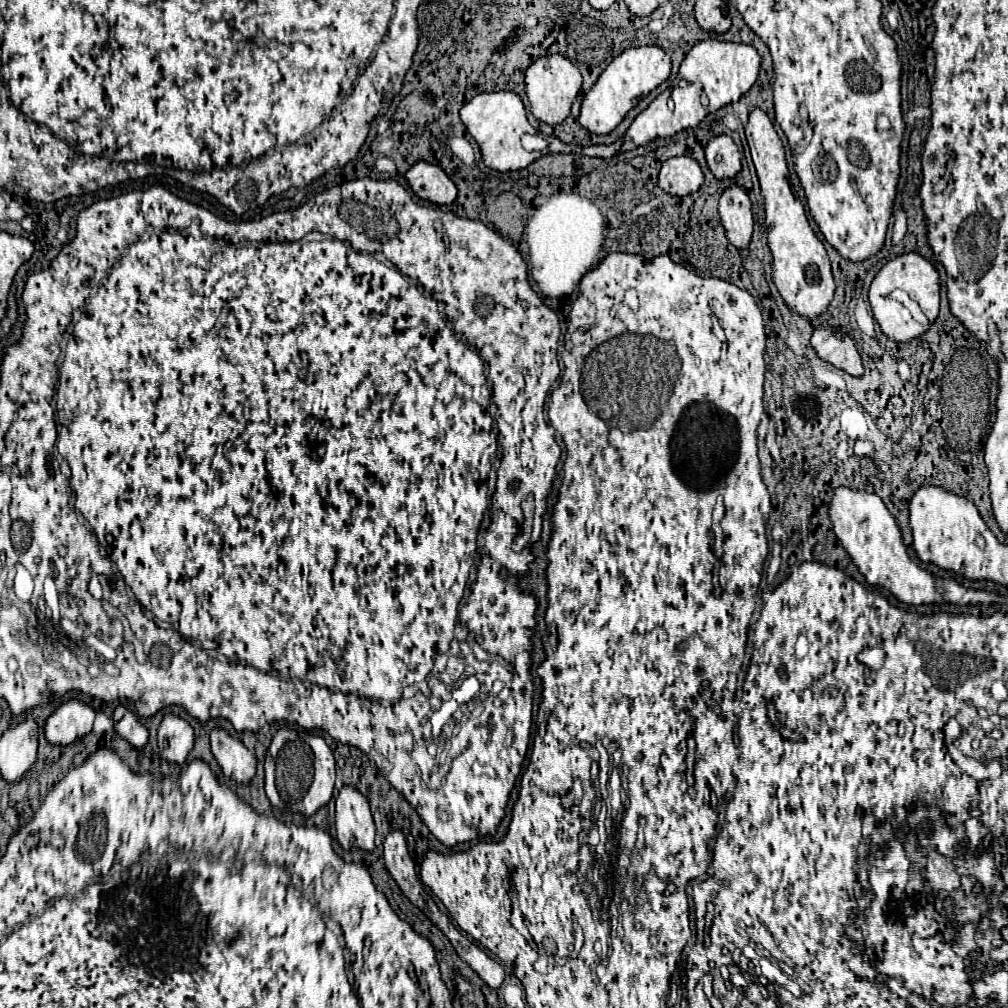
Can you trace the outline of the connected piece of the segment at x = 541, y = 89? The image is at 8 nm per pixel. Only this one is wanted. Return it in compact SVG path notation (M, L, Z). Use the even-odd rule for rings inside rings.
M563 55L541 57L527 69L525 89L527 89L527 99L531 103L531 113L547 125L559 125L571 113L571 105L573 105L573 101L581 89L581 73Z

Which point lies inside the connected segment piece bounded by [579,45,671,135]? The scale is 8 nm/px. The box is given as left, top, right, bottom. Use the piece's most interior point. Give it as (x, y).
(635, 72)

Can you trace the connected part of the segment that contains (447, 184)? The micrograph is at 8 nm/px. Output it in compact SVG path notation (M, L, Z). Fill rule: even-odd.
M419 161L407 171L407 181L413 193L421 199L427 199L437 205L451 205L457 197L455 183L447 177L447 173L431 163Z

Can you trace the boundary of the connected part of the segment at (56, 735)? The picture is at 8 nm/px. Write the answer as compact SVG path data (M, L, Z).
M67 701L45 721L45 737L53 745L69 745L91 733L95 709L81 701Z

